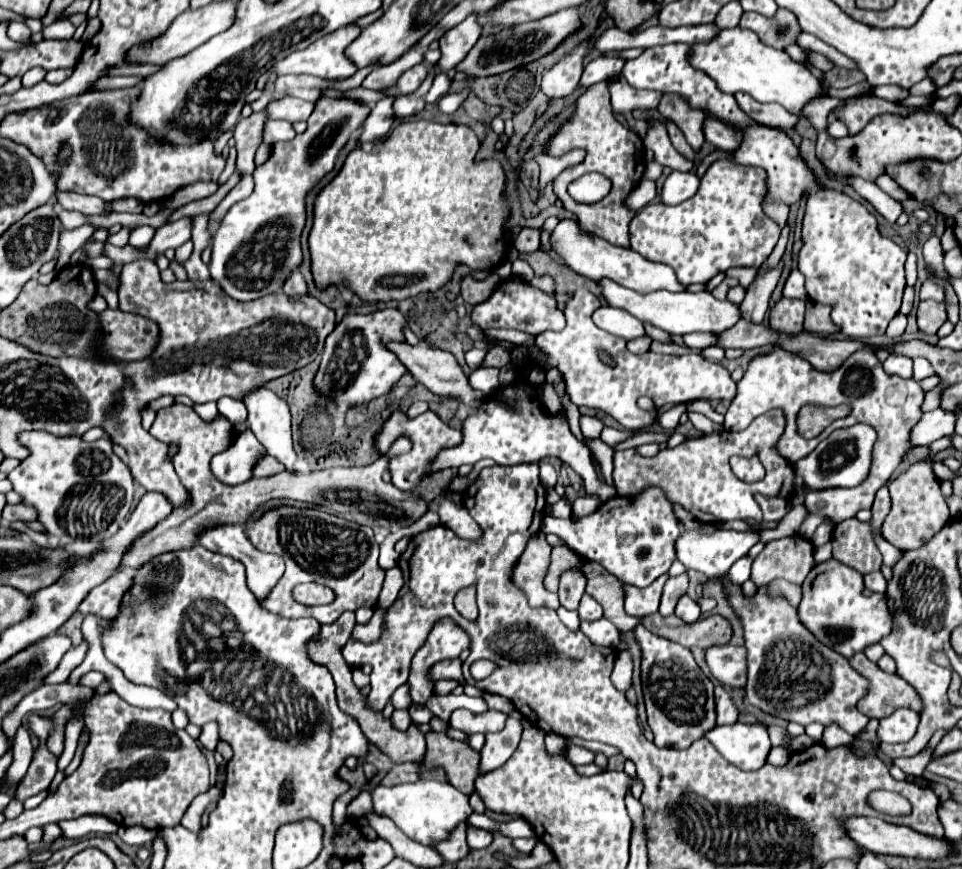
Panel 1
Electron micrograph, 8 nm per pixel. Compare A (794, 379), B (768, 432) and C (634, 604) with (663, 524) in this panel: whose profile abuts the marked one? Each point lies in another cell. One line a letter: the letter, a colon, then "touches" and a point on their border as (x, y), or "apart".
A: apart
B: touches (647, 487)
C: touches (651, 583)

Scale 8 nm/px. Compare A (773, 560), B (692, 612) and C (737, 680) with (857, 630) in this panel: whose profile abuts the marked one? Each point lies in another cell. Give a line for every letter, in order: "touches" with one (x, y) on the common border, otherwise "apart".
A: touches (807, 575)
B: apart
C: apart

